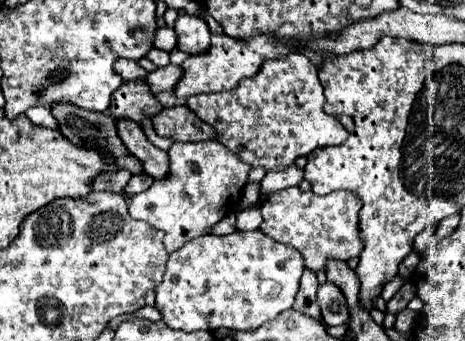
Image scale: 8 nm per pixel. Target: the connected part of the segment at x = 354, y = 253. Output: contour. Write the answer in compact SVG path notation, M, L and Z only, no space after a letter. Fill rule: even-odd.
M295 186L283 188L265 196L261 204L261 232L299 250L311 272L325 272L329 260L347 262L349 258L359 258L363 248L359 238L359 210L361 198L355 192L337 190L327 196L317 196Z

